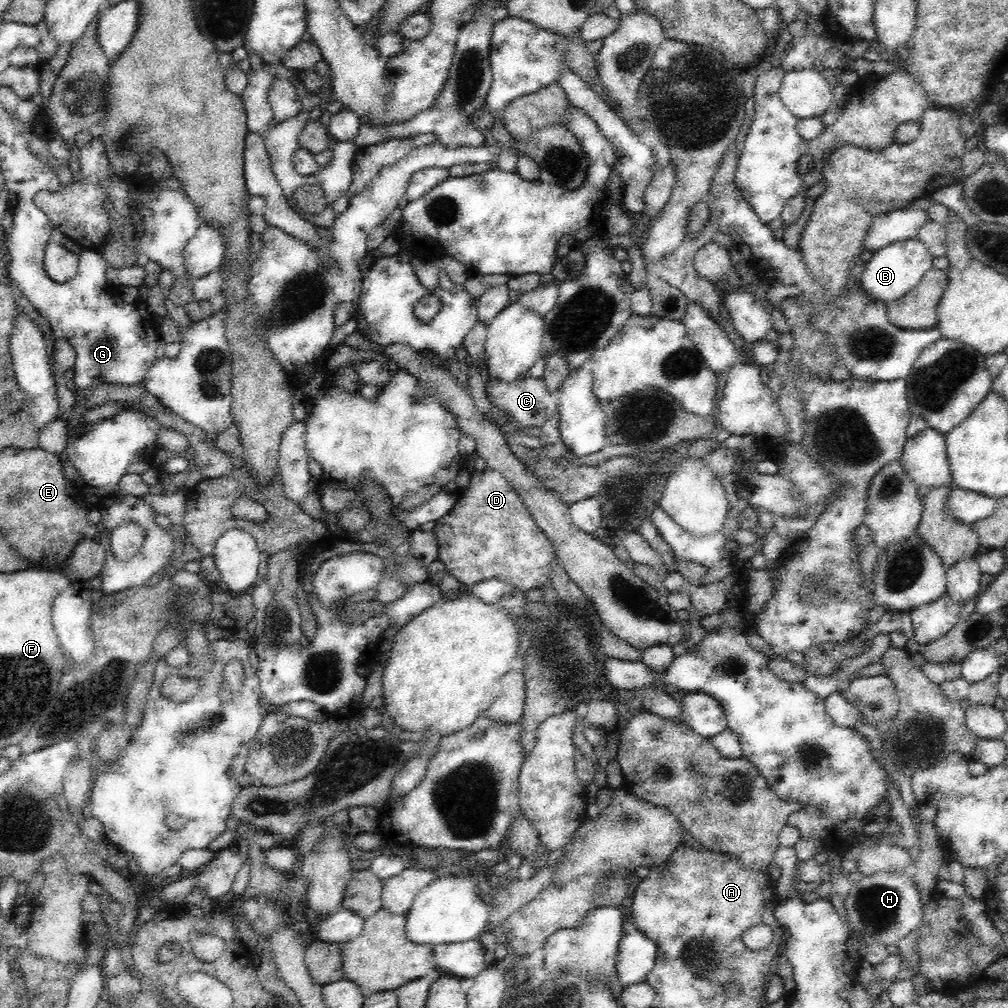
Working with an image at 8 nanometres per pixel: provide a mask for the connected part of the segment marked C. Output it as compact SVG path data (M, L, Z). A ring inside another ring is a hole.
M486 373L485 379L489 401L503 413L508 414L516 426L522 429L526 427L538 427L540 429L546 420L550 420L556 414L556 408L559 408L555 394L547 390L542 377L533 378L530 375L527 378L518 378L514 382L503 382Z

